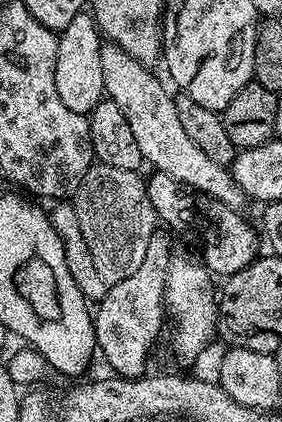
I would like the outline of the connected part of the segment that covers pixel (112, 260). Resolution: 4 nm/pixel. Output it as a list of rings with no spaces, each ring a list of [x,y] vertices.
[[[93,162],[70,202],[102,279],[111,285],[130,277],[142,265],[150,237],[158,231],[158,216],[148,196],[145,176],[140,171]]]

